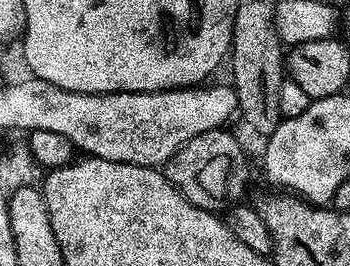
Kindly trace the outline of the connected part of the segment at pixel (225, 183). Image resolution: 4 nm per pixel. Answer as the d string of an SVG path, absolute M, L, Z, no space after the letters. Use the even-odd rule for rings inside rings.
M224 127L205 131L189 143L185 143L167 160L165 176L181 196L199 209L212 211L230 210L244 200L247 180L251 177L251 165L247 162L247 153L243 145Z

